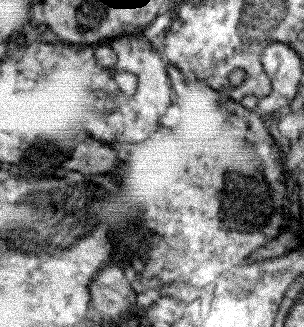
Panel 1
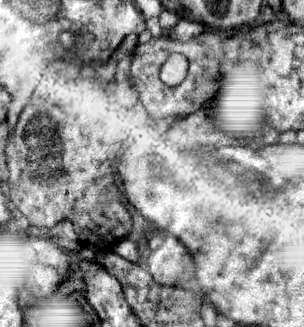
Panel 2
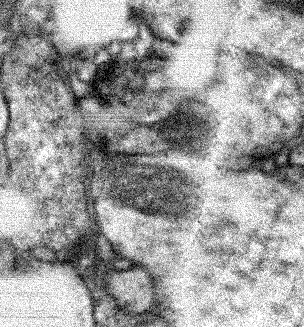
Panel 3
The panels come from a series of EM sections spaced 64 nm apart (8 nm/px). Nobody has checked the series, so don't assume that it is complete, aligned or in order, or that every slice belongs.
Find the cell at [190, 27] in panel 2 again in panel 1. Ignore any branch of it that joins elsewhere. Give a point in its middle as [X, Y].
[105, 56]

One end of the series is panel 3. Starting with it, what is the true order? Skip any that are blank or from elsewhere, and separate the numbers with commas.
3, 2, 1

